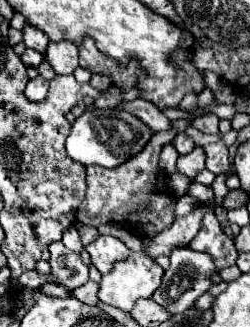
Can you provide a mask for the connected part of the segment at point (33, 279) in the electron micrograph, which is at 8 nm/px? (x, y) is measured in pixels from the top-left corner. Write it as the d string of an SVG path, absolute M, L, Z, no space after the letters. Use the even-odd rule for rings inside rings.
M37 271L23 273L23 275L21 275L21 279L19 279L19 283L21 283L23 287L31 287L31 289L41 289L45 283L49 282L60 284L57 278L55 278L52 274L46 275L37 273Z

